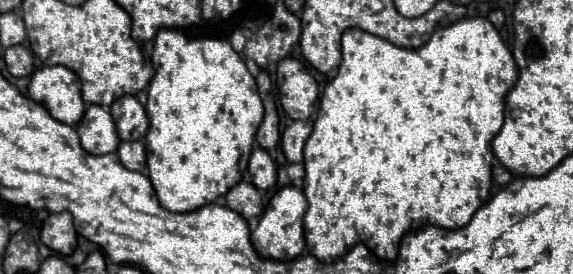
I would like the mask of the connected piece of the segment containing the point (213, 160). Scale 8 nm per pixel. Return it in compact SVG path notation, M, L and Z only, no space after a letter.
M163 28L157 32L155 36L155 50L153 50L153 56L151 56L151 62L153 62L153 68L155 68L155 76L151 80L151 84L148 87L148 100L145 110L147 110L147 116L151 126L147 130L147 136L145 136L145 142L147 142L147 168L149 168L149 178L151 178L151 184L157 192L157 198L159 198L159 204L169 210L169 212L193 212L197 208L203 208L207 204L213 204L219 196L227 194L241 178L243 178L243 172L247 170L247 162L249 162L249 154L251 154L251 148L253 148L253 140L255 140L255 132L263 120L263 104L261 104L261 98L257 94L257 84L255 84L255 78L247 72L245 68L245 62L243 58L231 48L229 40L223 40L223 38L207 38L207 36L199 36L199 38L193 38L191 40L181 32L181 30L169 30L169 28Z

